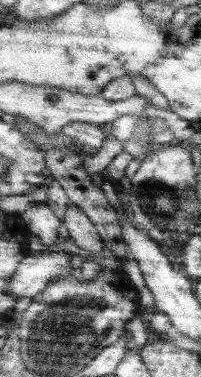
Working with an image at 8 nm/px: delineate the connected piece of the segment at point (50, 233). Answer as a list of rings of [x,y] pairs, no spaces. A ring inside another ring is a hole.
[[[33,203],[24,211],[23,218],[29,234],[37,236],[43,246],[59,242],[57,240],[59,222],[46,203]]]

